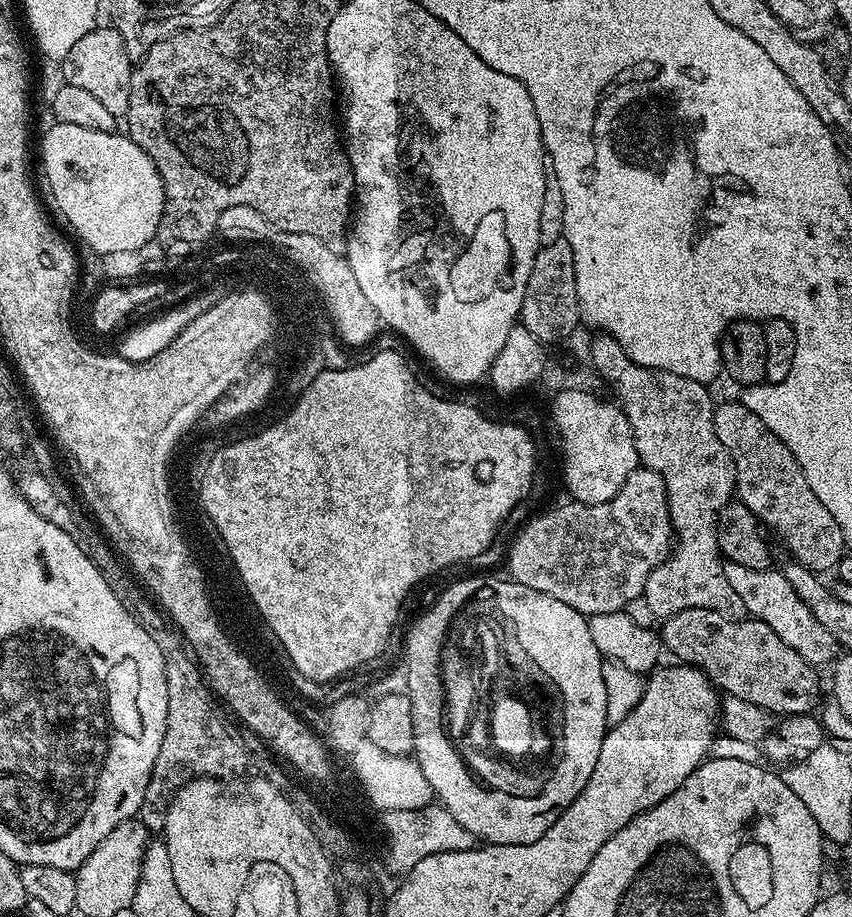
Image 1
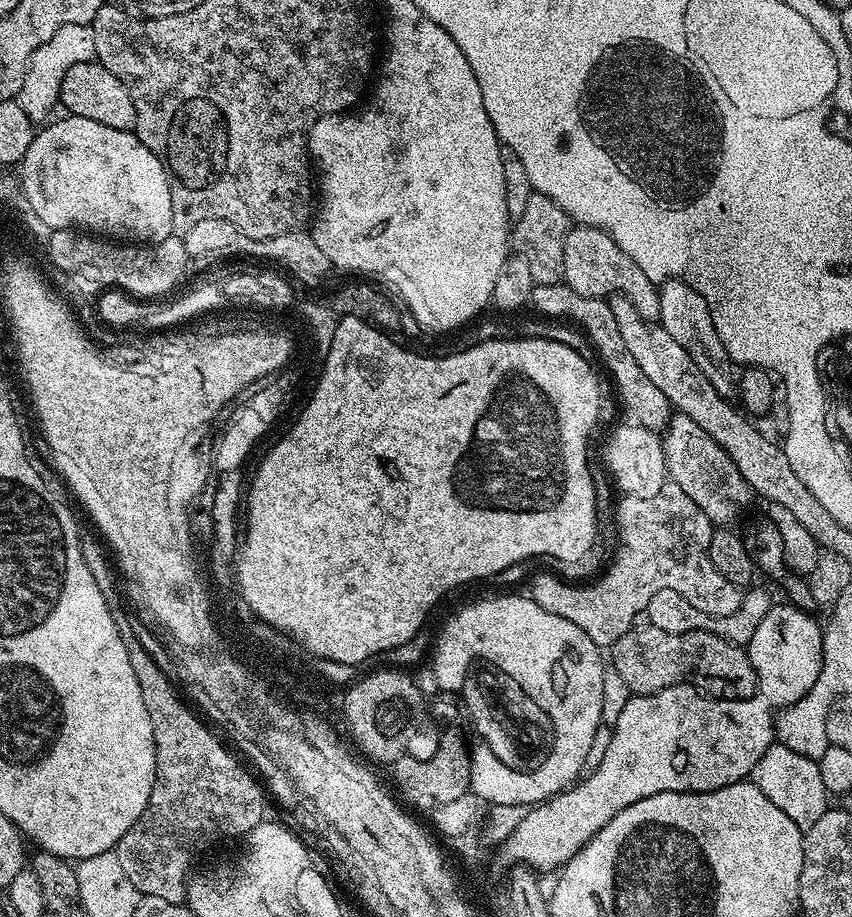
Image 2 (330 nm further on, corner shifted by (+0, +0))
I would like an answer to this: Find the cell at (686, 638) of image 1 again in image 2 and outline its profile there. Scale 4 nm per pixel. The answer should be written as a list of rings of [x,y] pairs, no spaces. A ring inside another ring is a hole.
[[[633,626],[610,649],[611,667],[626,682],[629,693],[634,696],[649,696],[658,690],[668,688],[671,684],[691,684],[701,692],[717,698],[747,698],[757,695],[756,671],[752,665],[753,657],[747,656],[745,649],[739,644],[731,644],[713,632],[687,632],[686,634],[666,634],[666,630],[658,630],[651,626]]]

